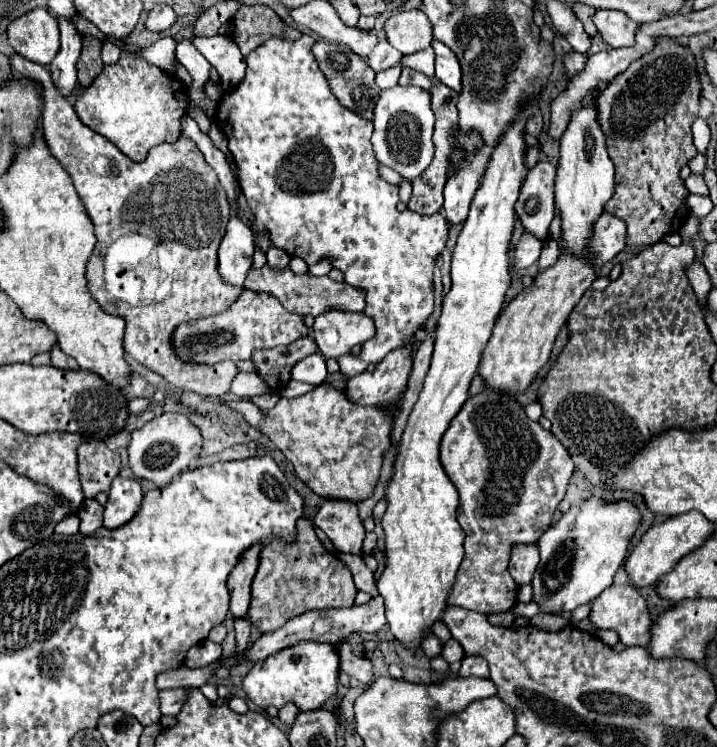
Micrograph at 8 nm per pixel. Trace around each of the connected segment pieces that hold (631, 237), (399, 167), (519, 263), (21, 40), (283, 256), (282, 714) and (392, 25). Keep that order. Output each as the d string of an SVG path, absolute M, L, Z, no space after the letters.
M661 39L649 55L633 61L627 71L615 77L597 97L599 123L607 135L607 153L615 163L615 193L607 201L605 211L627 223L627 247L655 245L665 237L665 233L671 233L679 221L683 225L689 217L683 203L687 189L679 179L679 171L697 155L691 125L697 119L699 99L701 85L695 71L695 57L687 47L673 39Z
M395 85L391 89L381 91L377 107L375 107L375 131L371 137L375 155L381 165L387 165L401 173L407 181L413 181L413 177L419 177L431 165L433 161L433 125L435 115L431 111L431 97L427 91L419 87L401 87Z
M523 233L519 245L515 247L515 267L519 267L519 269L531 267L539 259L541 247L543 247L543 243L539 239L531 237L529 233Z
M33 9L7 27L11 47L25 59L49 65L59 51L59 23L47 9Z
M271 245L266 253L267 263L271 267L285 267L290 262L290 257L283 251Z
M289 702L279 710L278 718L288 727L291 727L298 715L297 711L298 708L295 706L295 704Z
M419 9L399 11L385 21L385 35L387 41L401 51L403 55L417 53L427 49L433 43L433 27L427 15Z

